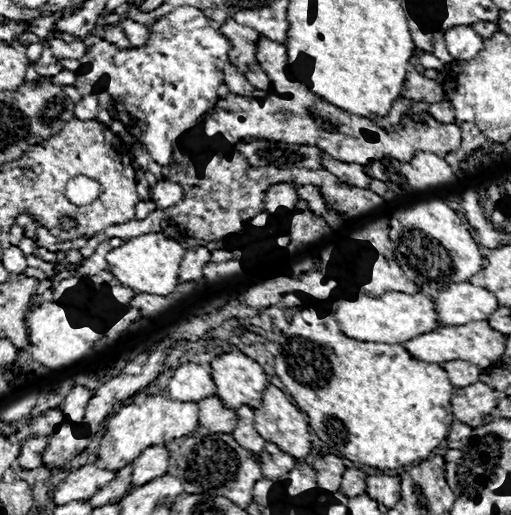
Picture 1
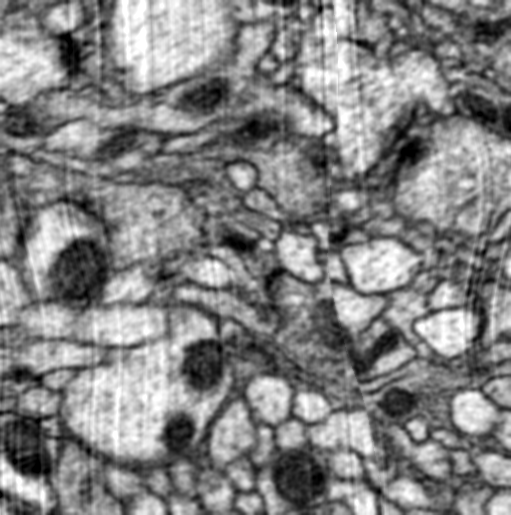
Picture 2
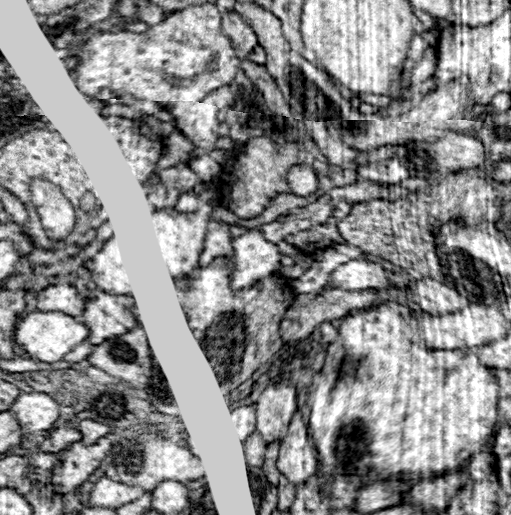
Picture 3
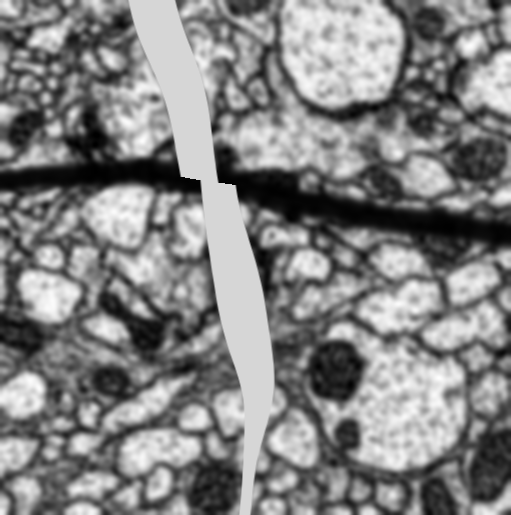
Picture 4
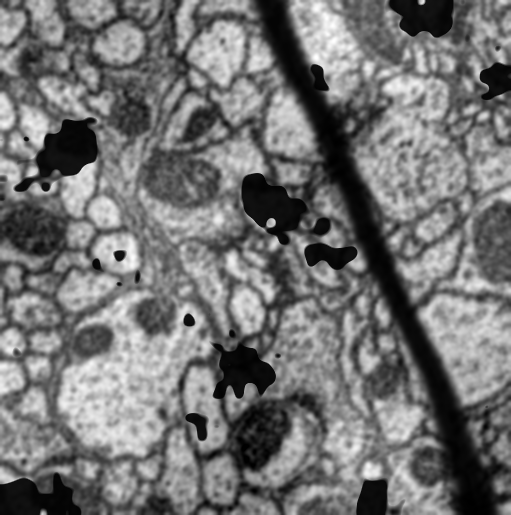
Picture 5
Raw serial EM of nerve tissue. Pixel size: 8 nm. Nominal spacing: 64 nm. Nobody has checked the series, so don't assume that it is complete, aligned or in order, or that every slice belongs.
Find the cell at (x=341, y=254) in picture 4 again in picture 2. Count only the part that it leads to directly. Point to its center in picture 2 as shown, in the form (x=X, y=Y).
(x=171, y=267)

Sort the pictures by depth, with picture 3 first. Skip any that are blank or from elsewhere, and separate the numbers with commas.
3, 5, 2, 1, 4

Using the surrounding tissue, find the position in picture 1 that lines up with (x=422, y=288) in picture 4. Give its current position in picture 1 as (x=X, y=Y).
(x=399, y=304)

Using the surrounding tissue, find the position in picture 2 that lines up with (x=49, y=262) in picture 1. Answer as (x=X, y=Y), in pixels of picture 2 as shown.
(x=482, y=264)

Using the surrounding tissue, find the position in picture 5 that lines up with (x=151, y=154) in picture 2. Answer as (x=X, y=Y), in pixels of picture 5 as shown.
(x=372, y=345)

